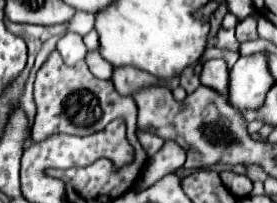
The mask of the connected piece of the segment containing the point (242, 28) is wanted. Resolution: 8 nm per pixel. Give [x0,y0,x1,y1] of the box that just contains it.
[237,18,257,42]

